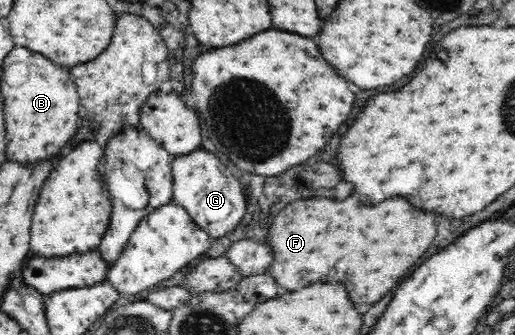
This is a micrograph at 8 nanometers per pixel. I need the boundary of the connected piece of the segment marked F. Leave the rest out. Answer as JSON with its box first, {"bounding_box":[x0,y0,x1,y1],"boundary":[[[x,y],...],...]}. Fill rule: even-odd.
{"bounding_box":[267,198,433,304],"boundary":[[[353,198],[343,202],[297,200],[283,208],[269,228],[267,246],[273,250],[269,274],[281,292],[295,292],[307,282],[331,282],[345,284],[353,304],[373,304],[383,300],[419,264],[433,236],[433,214],[415,210],[401,198],[377,206],[355,204]]]}

